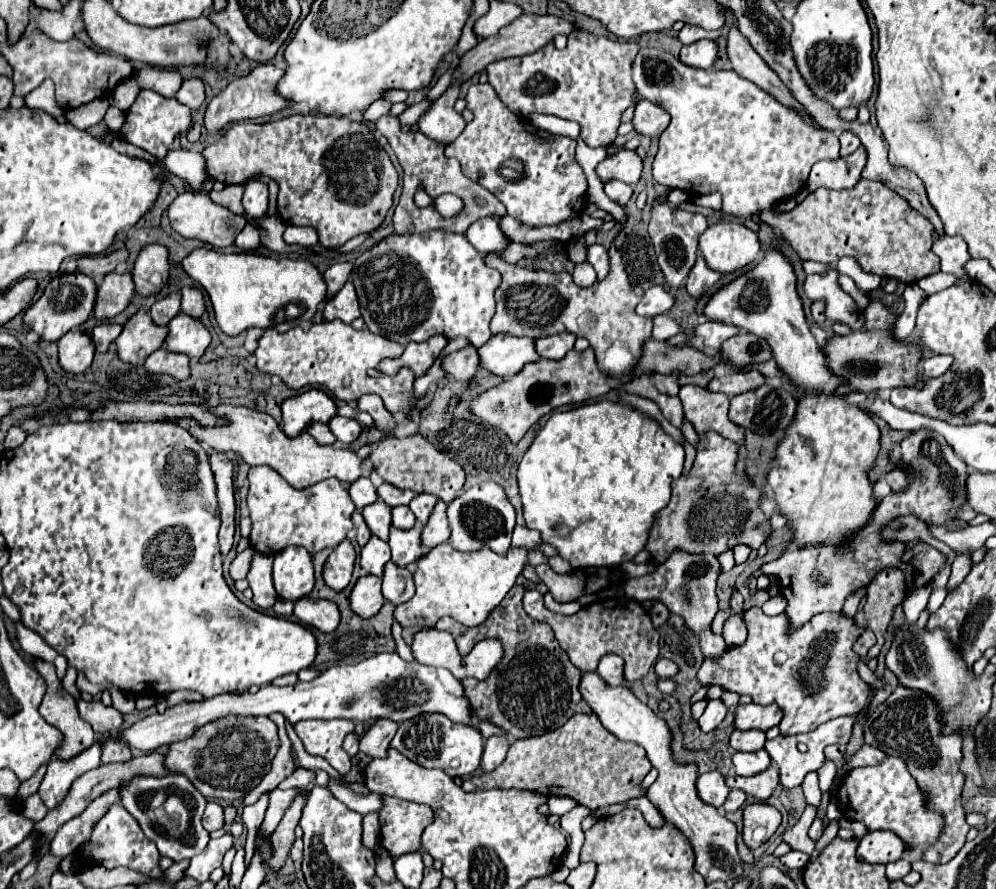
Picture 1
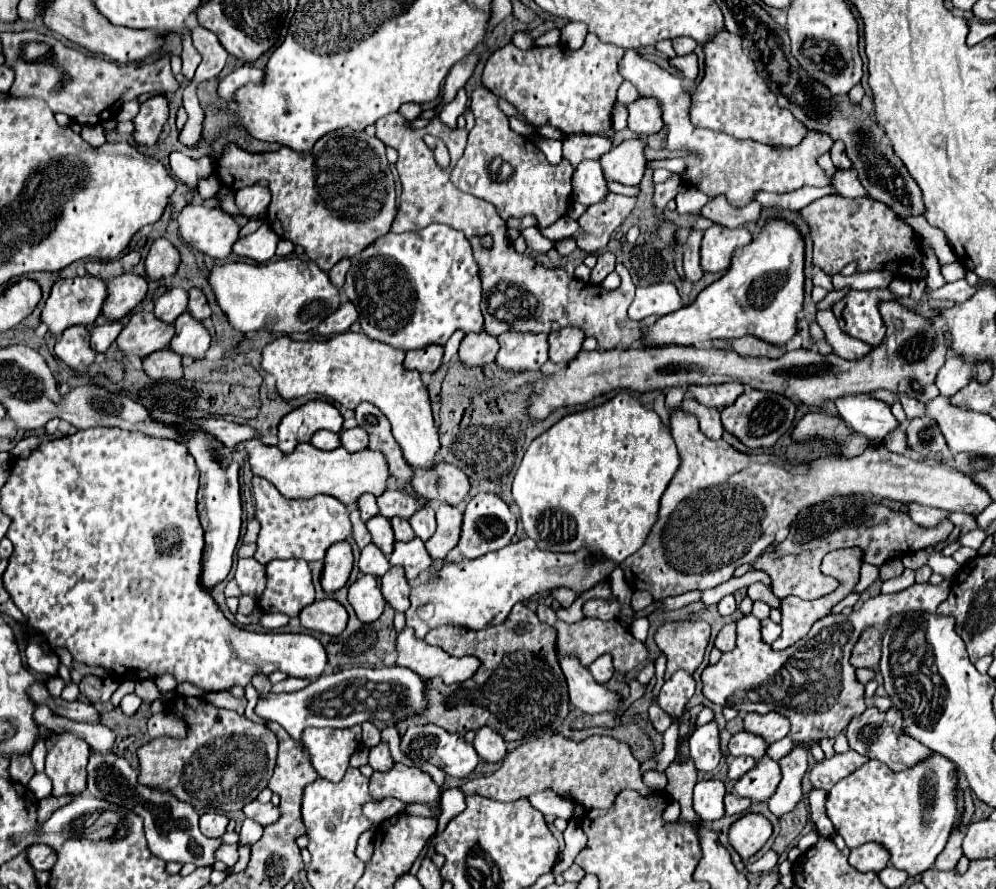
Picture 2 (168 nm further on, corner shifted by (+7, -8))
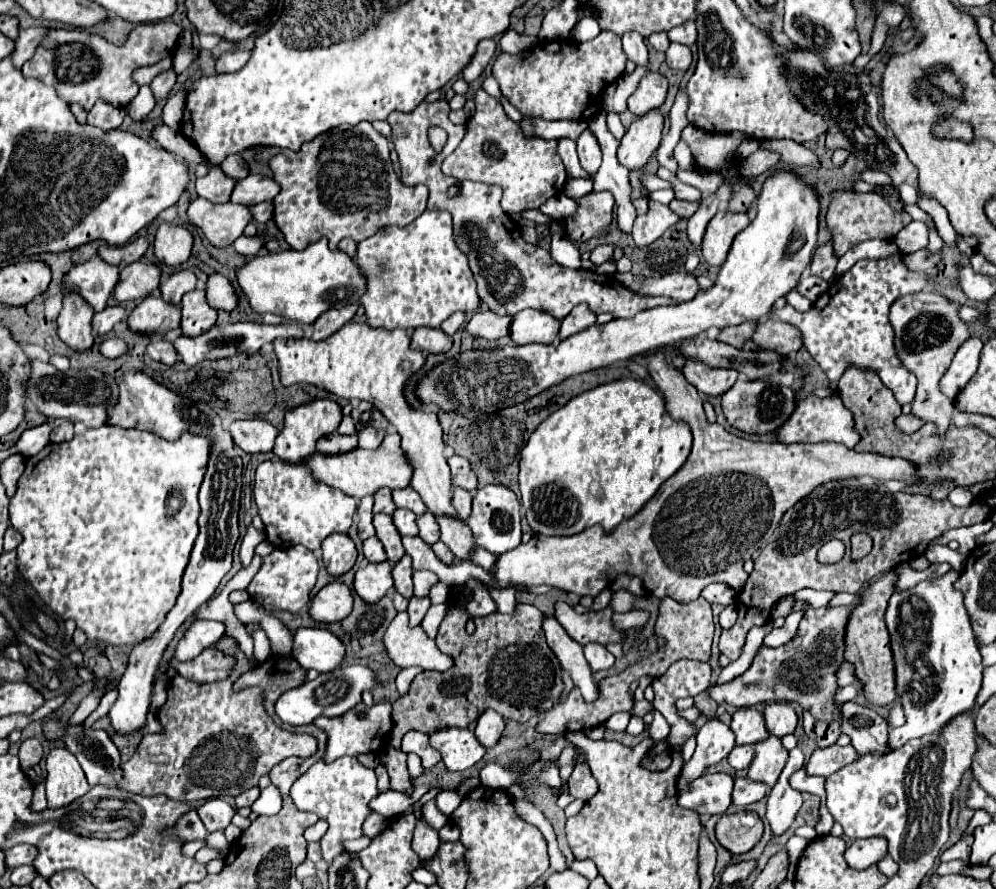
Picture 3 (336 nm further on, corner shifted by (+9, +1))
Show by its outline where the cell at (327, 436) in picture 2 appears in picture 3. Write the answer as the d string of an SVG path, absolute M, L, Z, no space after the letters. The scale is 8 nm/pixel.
M331 433L327 437L321 437L317 441L317 451L319 453L327 453L327 455L333 455L333 453L345 453L345 451L351 451L357 447L357 437L355 435L341 435L341 433Z

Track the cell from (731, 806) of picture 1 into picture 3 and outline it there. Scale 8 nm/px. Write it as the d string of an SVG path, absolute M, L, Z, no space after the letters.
M737 777L735 787L733 787L733 805L751 805L763 799L765 793L767 793L767 787L763 783Z

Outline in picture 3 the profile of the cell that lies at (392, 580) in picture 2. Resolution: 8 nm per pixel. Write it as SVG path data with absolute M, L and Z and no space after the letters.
M403 557L401 561L395 563L393 571L393 585L395 589L405 597L405 599L411 599L413 597L413 581L411 581L411 557Z

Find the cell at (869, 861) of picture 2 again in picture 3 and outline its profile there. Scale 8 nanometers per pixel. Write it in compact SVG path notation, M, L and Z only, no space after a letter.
M869 837L857 839L845 851L845 859L855 869L867 869L873 863L879 863L887 855L887 839L883 837Z

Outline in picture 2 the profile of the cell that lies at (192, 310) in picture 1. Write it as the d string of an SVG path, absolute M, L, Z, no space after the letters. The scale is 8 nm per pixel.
M191 288L189 290L189 308L187 308L197 320L205 320L211 316L211 308L207 302L207 296L203 290L199 288Z

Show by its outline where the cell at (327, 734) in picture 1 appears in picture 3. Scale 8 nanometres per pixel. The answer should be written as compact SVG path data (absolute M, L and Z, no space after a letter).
M363 703L357 705L355 709L347 711L341 717L317 717L313 721L319 729L327 733L327 749L325 749L325 763L331 763L343 755L359 755L359 753L369 753L369 751L379 751L389 743L389 733L391 733L391 705L389 703L377 703L373 707L365 707Z

